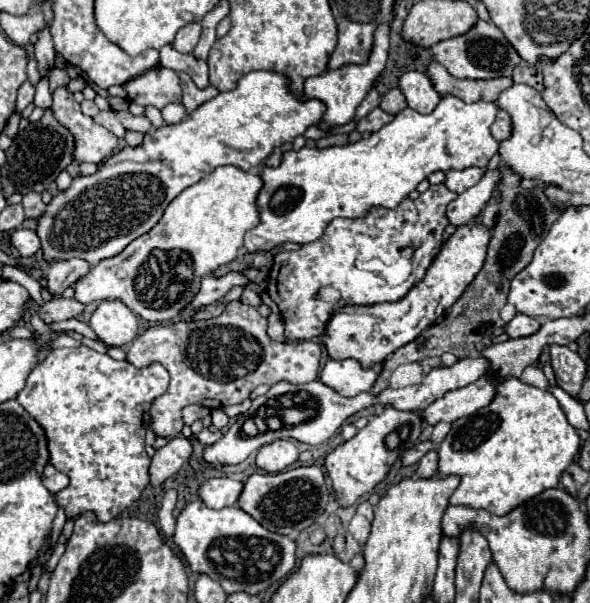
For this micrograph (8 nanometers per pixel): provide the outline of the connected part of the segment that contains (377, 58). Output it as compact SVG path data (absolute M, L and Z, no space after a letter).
M378 24L374 30L374 42L372 42L372 52L364 64L344 64L338 70L326 70L324 74L312 76L304 84L304 94L302 98L318 98L326 104L324 118L320 122L320 128L328 130L330 126L336 124L346 124L354 118L356 108L368 94L368 90L376 84L376 78L384 72L384 64L388 58L388 36L390 36L390 24Z

